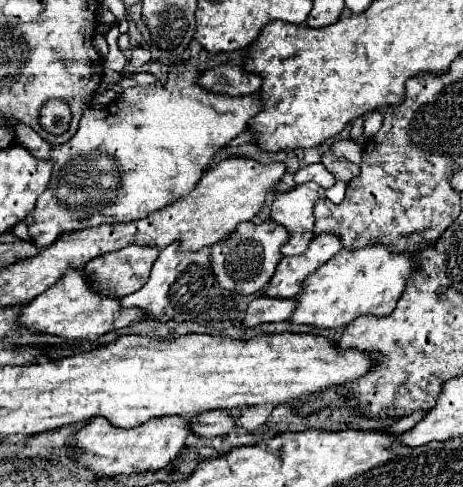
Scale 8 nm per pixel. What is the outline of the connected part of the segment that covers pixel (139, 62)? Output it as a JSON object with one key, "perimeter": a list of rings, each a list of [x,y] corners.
{"perimeter":[[[137,47],[137,49],[131,51],[131,59],[129,62],[131,62],[131,65],[135,68],[140,68],[143,67],[149,59],[151,59],[151,53],[149,53],[147,49],[143,49],[143,47]]]}

